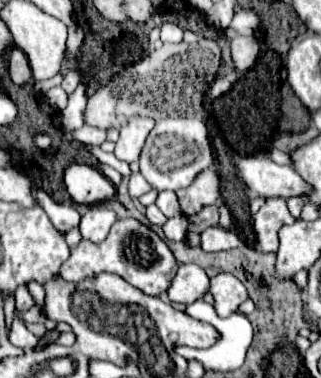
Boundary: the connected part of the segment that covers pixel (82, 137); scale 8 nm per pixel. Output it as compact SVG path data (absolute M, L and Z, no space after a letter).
M84 125L74 131L74 139L84 145L102 145L106 141L106 131L96 129L92 125Z

